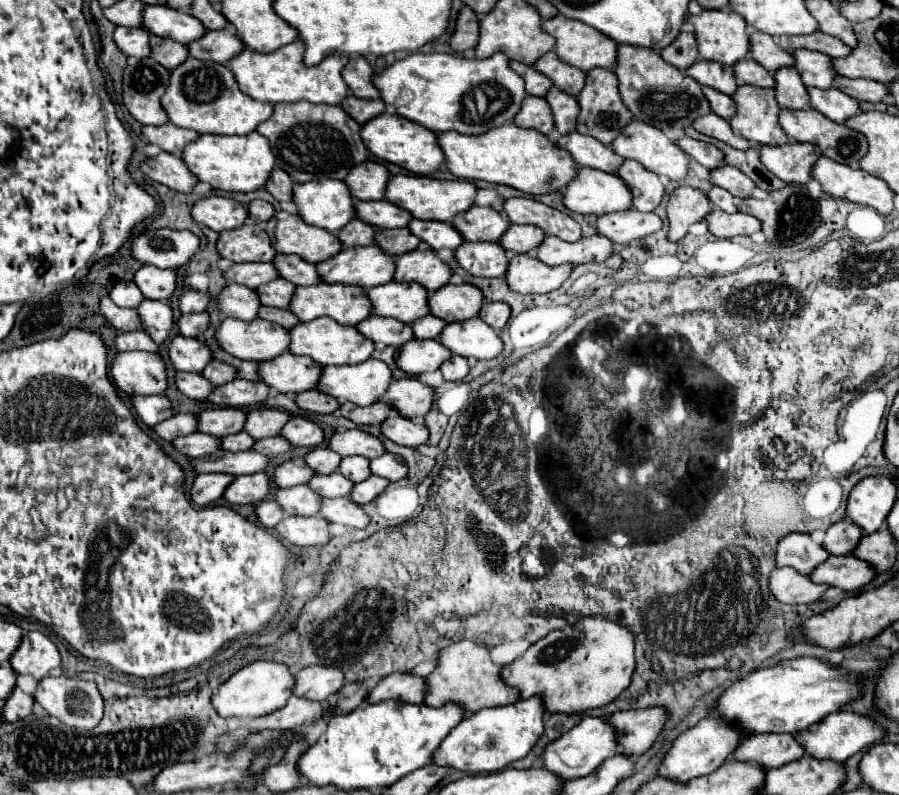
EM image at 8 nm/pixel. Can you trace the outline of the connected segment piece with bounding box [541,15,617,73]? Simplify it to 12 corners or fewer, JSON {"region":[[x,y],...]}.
{"region":[[563,15],[543,21],[561,61],[613,69],[617,43]]}

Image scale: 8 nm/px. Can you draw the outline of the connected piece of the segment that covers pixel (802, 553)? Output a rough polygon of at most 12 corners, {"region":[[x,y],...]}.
{"region":[[791,533],[777,545],[777,565],[809,575],[829,559],[809,533]]}

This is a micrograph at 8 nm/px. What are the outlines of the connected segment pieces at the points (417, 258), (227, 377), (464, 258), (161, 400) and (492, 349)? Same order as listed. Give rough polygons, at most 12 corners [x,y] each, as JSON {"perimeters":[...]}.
{"perimeters":[[[431,251],[395,259],[393,281],[415,281],[429,293],[449,283],[451,269]],[[211,361],[201,375],[213,385],[235,379],[235,369]],[[463,243],[455,261],[475,277],[503,277],[499,243]],[[165,395],[131,397],[135,415],[147,427],[173,415]],[[479,317],[449,323],[439,341],[467,359],[493,359],[503,341]]]}

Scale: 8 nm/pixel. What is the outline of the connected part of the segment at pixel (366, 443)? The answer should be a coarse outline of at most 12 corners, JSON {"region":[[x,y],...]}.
{"region":[[359,429],[335,433],[329,449],[341,457],[375,459],[383,443]]}

